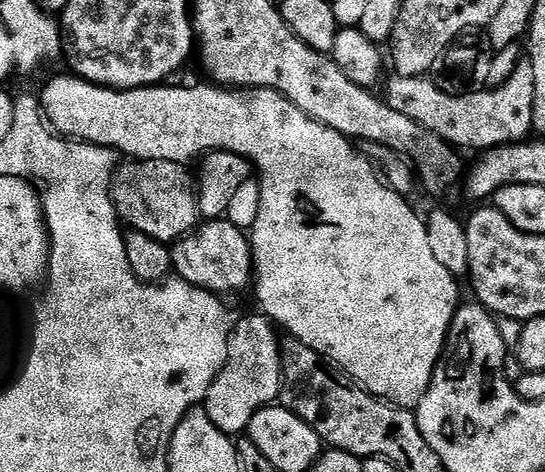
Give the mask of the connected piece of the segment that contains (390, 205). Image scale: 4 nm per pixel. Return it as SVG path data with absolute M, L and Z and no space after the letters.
M74 73L55 75L43 87L41 94L41 110L46 122L60 136L84 143L96 143L99 147L110 147L112 151L132 160L152 159L153 161L173 161L184 165L190 164L190 159L198 160L209 151L228 151L237 153L247 160L257 172L260 187L260 213L256 223L249 231L251 241L251 261L253 264L253 292L259 298L258 310L266 315L272 323L287 330L290 338L301 341L309 349L313 349L328 364L344 371L350 379L354 379L369 395L382 399L396 407L414 408L423 400L423 394L429 389L431 378L443 355L443 347L447 344L447 330L455 316L456 307L460 306L459 287L456 276L449 273L433 258L429 250L427 224L410 207L408 200L396 193L392 187L383 182L376 166L367 158L362 150L358 151L356 144L347 136L337 133L337 129L329 129L324 123L317 122L313 117L301 113L293 101L289 101L281 92L264 87L251 90L228 89L222 85L211 87L167 87L171 85L156 85L154 87L138 87L132 91L113 91L106 87L98 87L79 78Z

